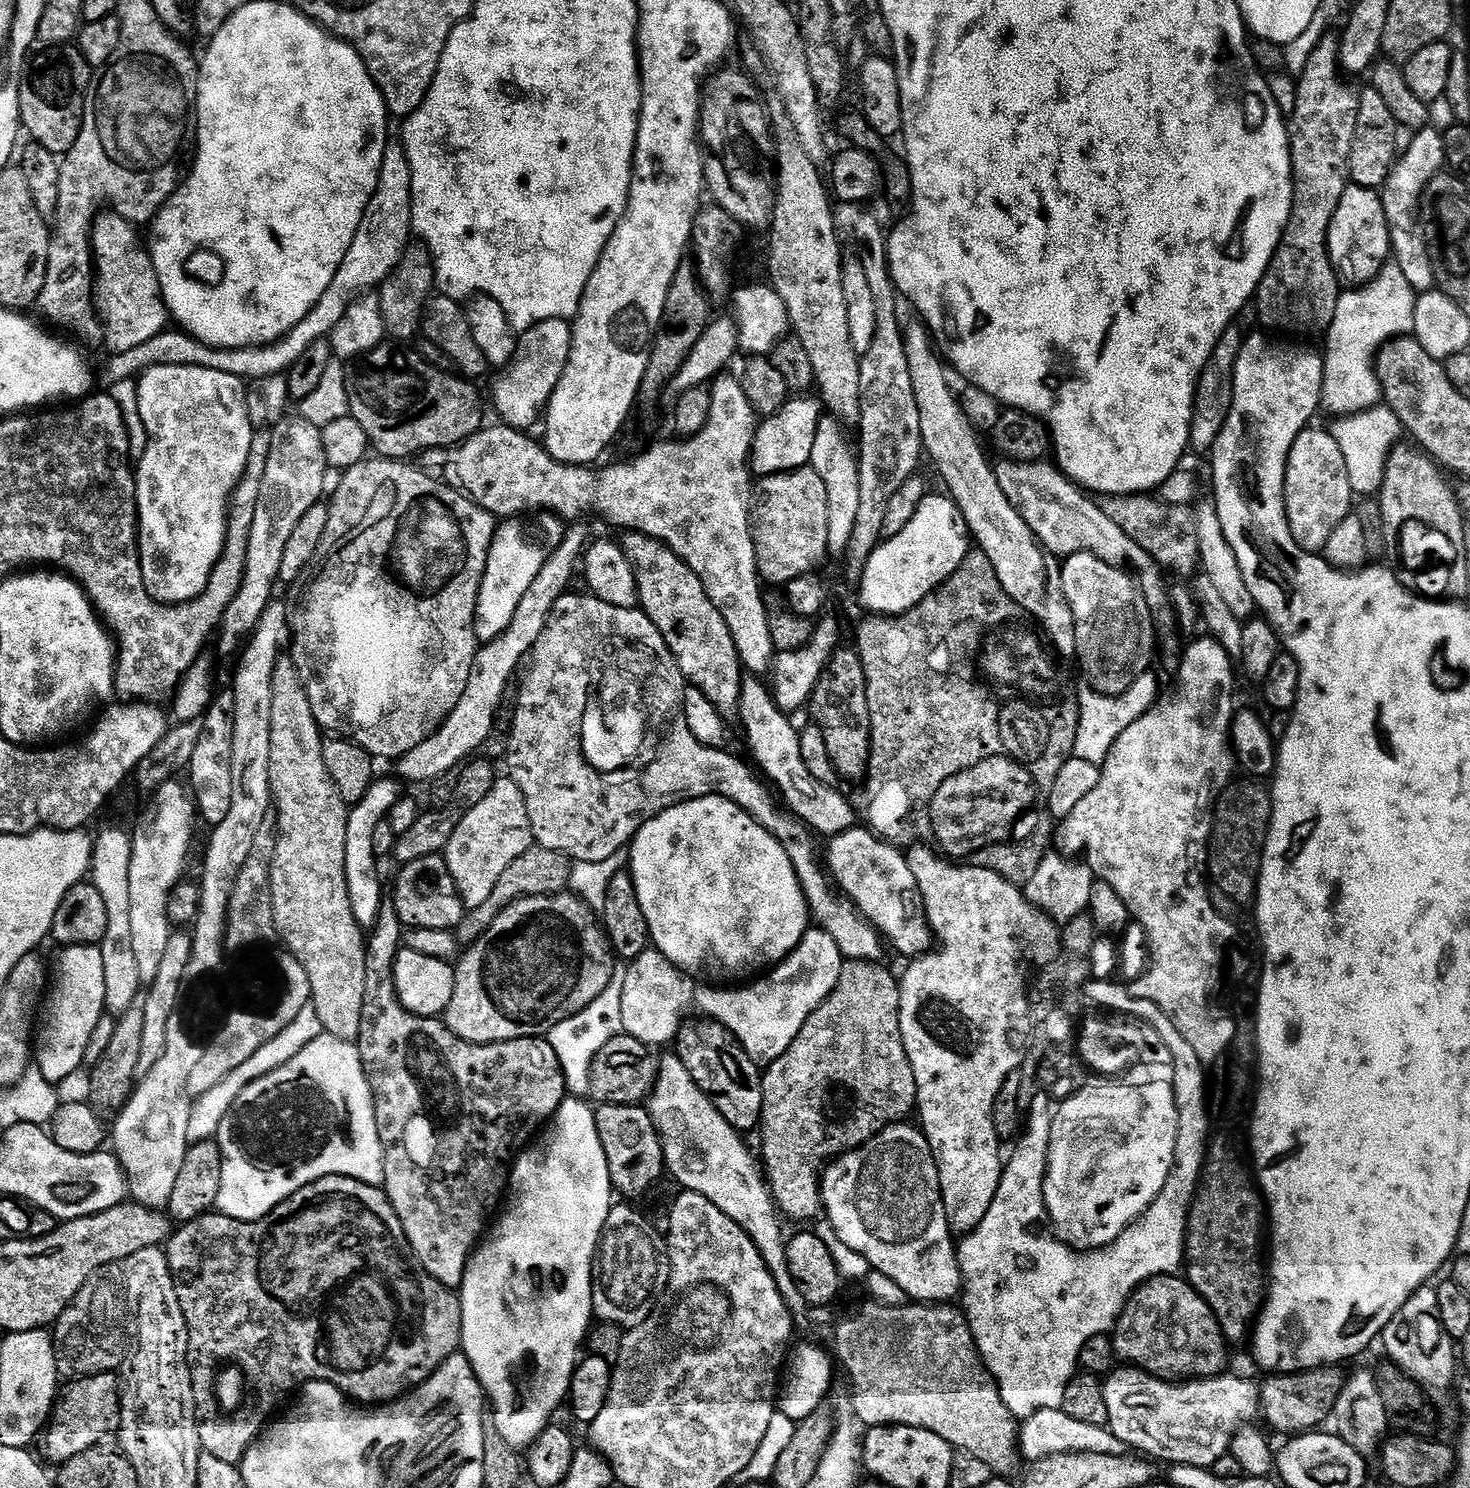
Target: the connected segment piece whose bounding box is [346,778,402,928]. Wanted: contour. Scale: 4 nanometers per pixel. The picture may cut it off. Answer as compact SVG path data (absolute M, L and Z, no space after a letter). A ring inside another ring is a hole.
M375 779L371 787L368 788L367 794L362 797L359 803L351 807L348 814L346 832L347 892L356 923L362 928L373 927L379 908L384 901L380 872L376 868L374 836L380 822L385 821L390 810L395 806L402 794L401 790L398 790L399 783L395 779L392 780Z

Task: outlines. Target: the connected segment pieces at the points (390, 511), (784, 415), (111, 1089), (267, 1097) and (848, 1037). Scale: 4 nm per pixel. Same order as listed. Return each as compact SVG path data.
M365 458L360 464L347 469L340 480L340 485L336 488L332 500L328 504L328 521L326 522L326 534L322 534L322 542L314 554L314 558L304 573L300 575L299 587L294 594L300 597L300 608L308 608L308 620L300 620L300 640L291 637L290 655L292 661L298 666L302 674L304 671L304 652L332 652L332 656L340 656L340 668L332 664L332 684L316 684L316 721L320 723L321 729L330 724L330 702L336 706L336 734L346 728L346 710L348 710L348 738L351 738L361 748L365 748L374 758L380 756L389 762L395 762L401 756L405 756L414 746L418 746L426 738L430 738L439 730L441 724L448 715L456 709L462 694L466 690L466 682L470 682L470 670L472 662L476 658L478 651L478 641L476 639L476 607L478 606L478 594L472 590L460 590L458 586L446 586L446 590L438 590L440 578L452 578L444 576L448 574L448 566L452 564L452 558L448 556L448 548L466 548L464 544L458 544L466 536L460 534L460 516L454 512L454 506L450 506L440 494L420 494L420 488L414 488L414 480L418 480L425 472L420 466L414 466L412 462L402 460L390 460L387 458Z
M796 396L796 397L793 397L792 399L789 399L789 401L785 403L783 407L781 407L780 410L775 413L775 415L767 417L757 427L755 441L752 444L752 456L749 460L749 469L751 470L751 473L755 477L763 478L766 476L775 476L776 474L782 473L782 472L792 472L794 471L794 469L805 468L811 463L812 454L814 450L814 440L815 438L817 438L817 430L818 430L818 426L820 425L820 421L824 414L824 406L817 397L814 397L814 396L813 398L798 398L798 397L802 397L802 396Z
M142 986L135 994L132 1004L119 1015L119 1020L110 1036L102 1056L92 1070L92 1098L90 1105L99 1115L113 1115L128 1103L134 1089L134 1079L142 1047L142 1033L146 1019L148 988Z
M327 1034L314 1038L285 1065L250 1082L238 1094L228 1116L221 1122L218 1140L228 1140L228 1148L244 1148L244 1152L240 1152L240 1164L244 1164L244 1168L252 1168L252 1160L256 1160L260 1168L266 1169L264 1180L272 1180L268 1172L272 1172L276 1164L268 1164L268 1154L261 1155L260 1150L268 1132L256 1132L256 1136L252 1136L252 1128L284 1128L280 1136L288 1136L288 1140L275 1140L271 1145L276 1149L271 1153L275 1160L280 1160L281 1153L284 1160L280 1160L280 1164L292 1164L292 1176L276 1176L280 1184L288 1180L288 1184L301 1184L305 1188L323 1176L349 1176L363 1184L384 1184L386 1161L376 1121L376 1100L372 1096L372 1083L364 1072L359 1047L351 1040Z
M848 960L847 963L845 963L844 969L840 971L840 981L834 986L834 990L831 992L831 994L828 995L828 997L826 997L825 1000L822 1001L814 1011L812 1011L808 1018L808 1021L806 1021L805 1024L802 1026L802 1030L800 1031L798 1036L794 1038L794 1042L787 1048L785 1052L782 1053L782 1055L777 1058L777 1060L772 1061L771 1064L767 1065L767 1067L763 1069L761 1079L762 1108L758 1127L758 1135L760 1134L761 1152L759 1152L759 1155L762 1157L762 1168L763 1171L766 1173L768 1186L772 1189L772 1198L776 1202L777 1209L779 1209L779 1211L783 1213L783 1215L787 1217L787 1219L789 1216L789 1218L792 1220L810 1220L810 1222L815 1221L822 1212L822 1169L825 1167L825 1165L843 1156L845 1152L852 1152L855 1148L863 1148L864 1145L872 1141L872 1139L875 1138L875 1136L882 1130L891 1128L894 1124L907 1121L909 1119L908 1115L910 1115L911 1112L913 1115L914 1109L916 1108L916 1079L914 1078L914 1070L912 1069L912 1067L910 1066L910 1062L908 1061L908 1055L906 1054L906 1050L904 1049L904 1040L900 1037L900 986L897 977L895 975L892 977L891 974L888 973L882 965L883 963L880 962Z

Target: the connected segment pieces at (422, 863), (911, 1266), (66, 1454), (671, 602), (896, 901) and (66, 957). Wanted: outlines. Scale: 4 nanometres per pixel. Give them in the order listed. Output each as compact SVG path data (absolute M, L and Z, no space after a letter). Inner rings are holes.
M443 855L423 856L403 865L399 871L396 889L390 893L390 899L397 908L397 916L405 929L446 931L455 930L460 925L466 909Z
M944 1222L939 1226L940 1237L936 1241L894 1242L888 1244L888 1252L884 1252L884 1260L875 1271L884 1275L886 1279L893 1280L907 1299L912 1302L923 1302L929 1306L940 1306L945 1302L961 1295L962 1277L960 1275L960 1257L958 1244L953 1239L951 1223Z
M103 1372L102 1374L98 1374L97 1376L86 1376L80 1379L77 1379L75 1382L69 1383L72 1384L68 1389L65 1387L63 1389L62 1395L59 1397L58 1403L55 1405L54 1411L50 1416L50 1423L46 1428L46 1436L48 1434L48 1456L52 1460L57 1460L57 1462L63 1462L66 1460L74 1460L83 1454L86 1450L90 1450L93 1448L95 1444L99 1444L101 1442L107 1441L107 1436L110 1437L113 1434L116 1434L120 1428L120 1411L122 1409L122 1402L120 1402L120 1380L119 1375L116 1372Z
M628 530L623 533L623 536L622 551L630 562L633 574L636 575L636 594L639 607L650 618L650 622L654 622L654 626L658 626L666 646L670 646L674 658L682 670L685 681L691 687L697 688L703 696L710 698L710 702L714 702L716 708L735 709L740 701L742 665L730 628L722 614L715 608L714 602L707 596L703 582L699 580L698 576L688 576L688 572L684 572L684 568L680 568L680 563L684 561L682 557L668 556L668 551L664 552L664 549L668 547L665 543L660 548L660 556L648 556L648 552L644 552L644 533Z
M864 826L848 828L831 837L827 844L826 868L831 879L838 885L839 891L851 900L865 917L874 917L877 929L883 928L884 916L896 916L900 924L908 924L908 920L913 920L918 915L917 910L905 908L905 904L918 904L918 892L908 892L908 896L894 895L895 892L904 892L904 888L918 888L914 874L908 865L907 855L903 851L899 852L901 850L899 847L881 839L876 832ZM900 904L904 907L900 908Z
M87 944L86 946L70 946L61 951L60 961L54 964L54 979L50 984L50 1000L52 1005L43 1013L42 1020L46 1023L39 1025L34 1036L34 1064L38 1069L38 1075L53 1086L60 1086L63 1080L68 1080L84 1064L84 1055L92 1044L92 1035L100 1024L100 1019L106 1016L106 979L105 963L102 958L100 946Z

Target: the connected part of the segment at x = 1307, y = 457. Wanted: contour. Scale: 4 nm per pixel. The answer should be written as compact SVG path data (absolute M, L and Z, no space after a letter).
M1309 426L1298 434L1284 468L1284 513L1296 545L1319 553L1337 525L1353 511L1354 493L1346 474L1346 462L1331 431Z

